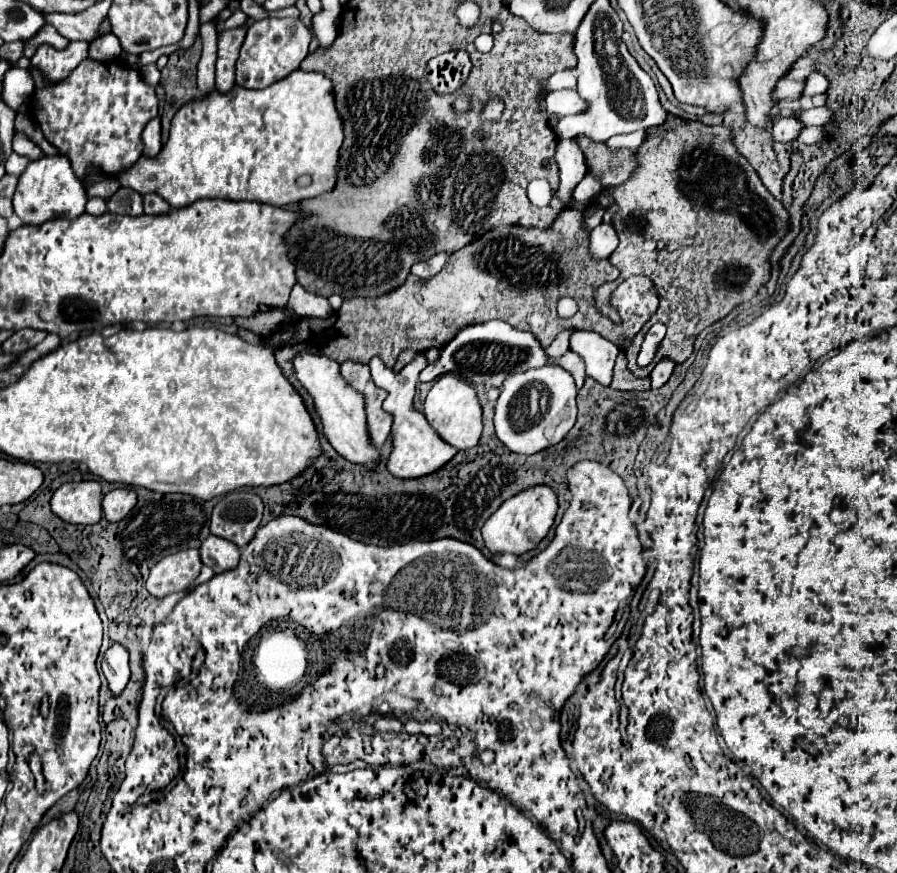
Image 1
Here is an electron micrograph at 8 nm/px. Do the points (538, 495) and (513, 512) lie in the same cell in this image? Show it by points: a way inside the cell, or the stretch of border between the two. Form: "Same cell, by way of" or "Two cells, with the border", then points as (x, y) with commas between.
Same cell, by way of (522, 506)

